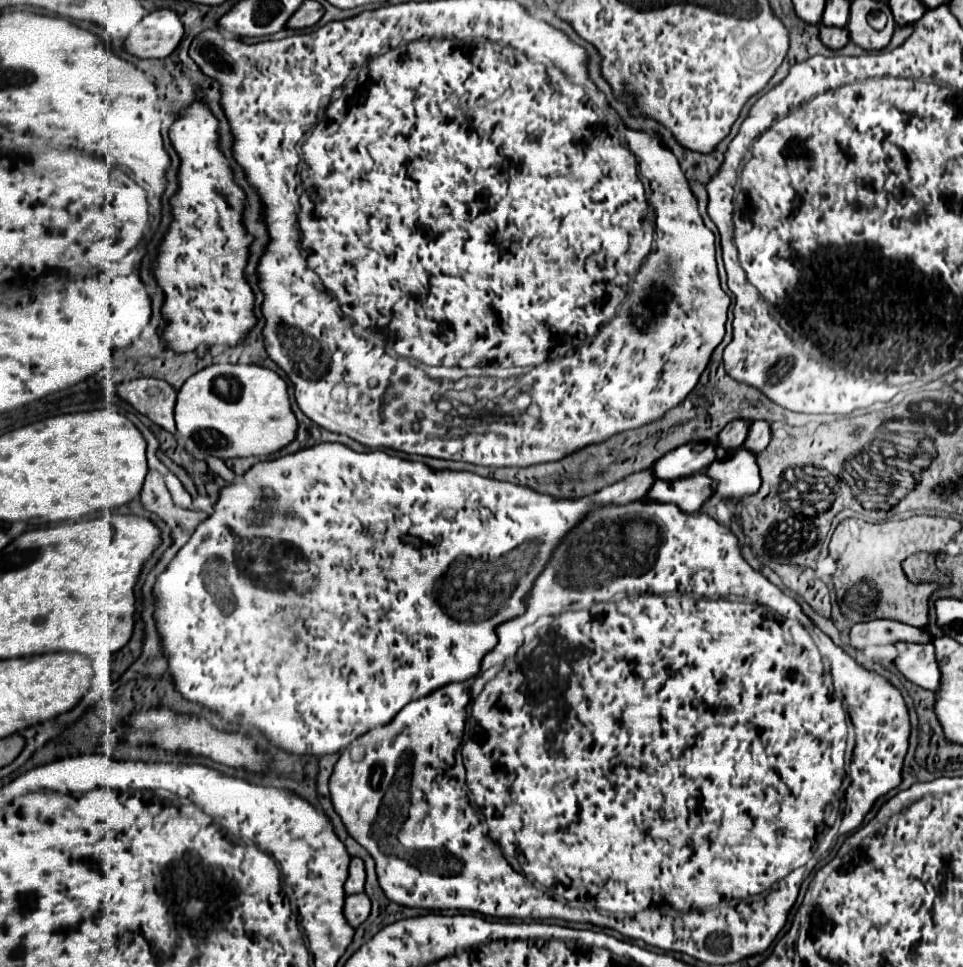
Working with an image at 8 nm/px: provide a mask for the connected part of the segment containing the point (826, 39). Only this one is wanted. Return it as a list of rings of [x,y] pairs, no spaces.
[[[821,24],[819,30],[821,30],[821,34],[819,34],[821,42],[831,50],[839,50],[849,42],[849,32],[845,28],[841,30],[841,28],[829,28],[829,26]]]

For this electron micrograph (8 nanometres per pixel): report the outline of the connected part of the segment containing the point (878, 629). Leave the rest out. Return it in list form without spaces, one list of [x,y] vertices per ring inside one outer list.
[[[871,620],[855,624],[849,632],[849,644],[855,650],[863,650],[869,644],[895,644],[895,642],[931,642],[931,636],[921,628],[893,622],[893,620]]]

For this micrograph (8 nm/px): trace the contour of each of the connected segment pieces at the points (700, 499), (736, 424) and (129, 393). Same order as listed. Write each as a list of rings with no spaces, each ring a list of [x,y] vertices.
[[[695,474],[679,480],[669,480],[669,482],[655,480],[655,484],[645,494],[645,500],[669,502],[679,506],[681,512],[693,514],[709,498],[709,492],[713,492],[709,478],[705,474]]]
[[[745,420],[729,422],[717,438],[717,448],[721,448],[725,454],[741,448],[745,442],[745,436],[747,436],[747,426],[749,426],[749,422],[745,422]]]
[[[137,378],[117,386],[119,396],[127,400],[137,412],[145,414],[151,422],[165,428],[171,434],[177,434],[173,408],[175,408],[175,388],[165,380],[157,378]]]

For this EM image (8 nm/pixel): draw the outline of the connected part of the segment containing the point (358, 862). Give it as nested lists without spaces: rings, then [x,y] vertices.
[[[351,858],[349,878],[345,882],[345,892],[347,894],[363,892],[363,884],[365,884],[365,866],[363,866],[363,860],[361,858]]]

